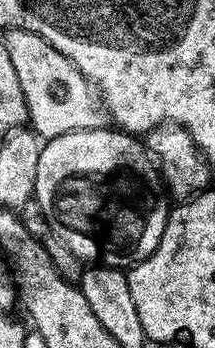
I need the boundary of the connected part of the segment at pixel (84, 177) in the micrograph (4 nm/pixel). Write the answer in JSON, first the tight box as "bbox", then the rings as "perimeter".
{"bbox":[33,127,171,267],"perimeter":[[[116,127],[71,131],[67,135],[48,138],[41,147],[33,196],[47,223],[51,223],[51,231],[55,231],[55,235],[75,251],[82,263],[114,267],[132,267],[159,247],[171,208],[150,151],[134,134]]]}

